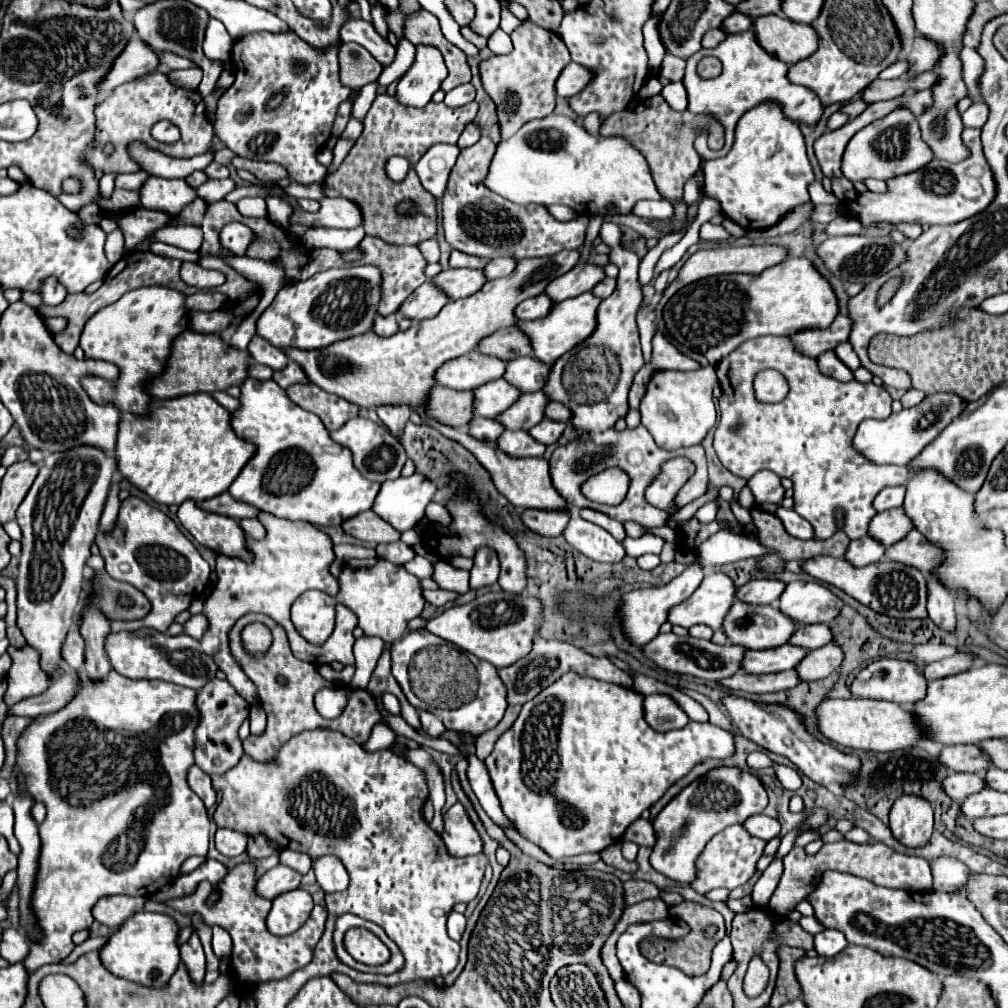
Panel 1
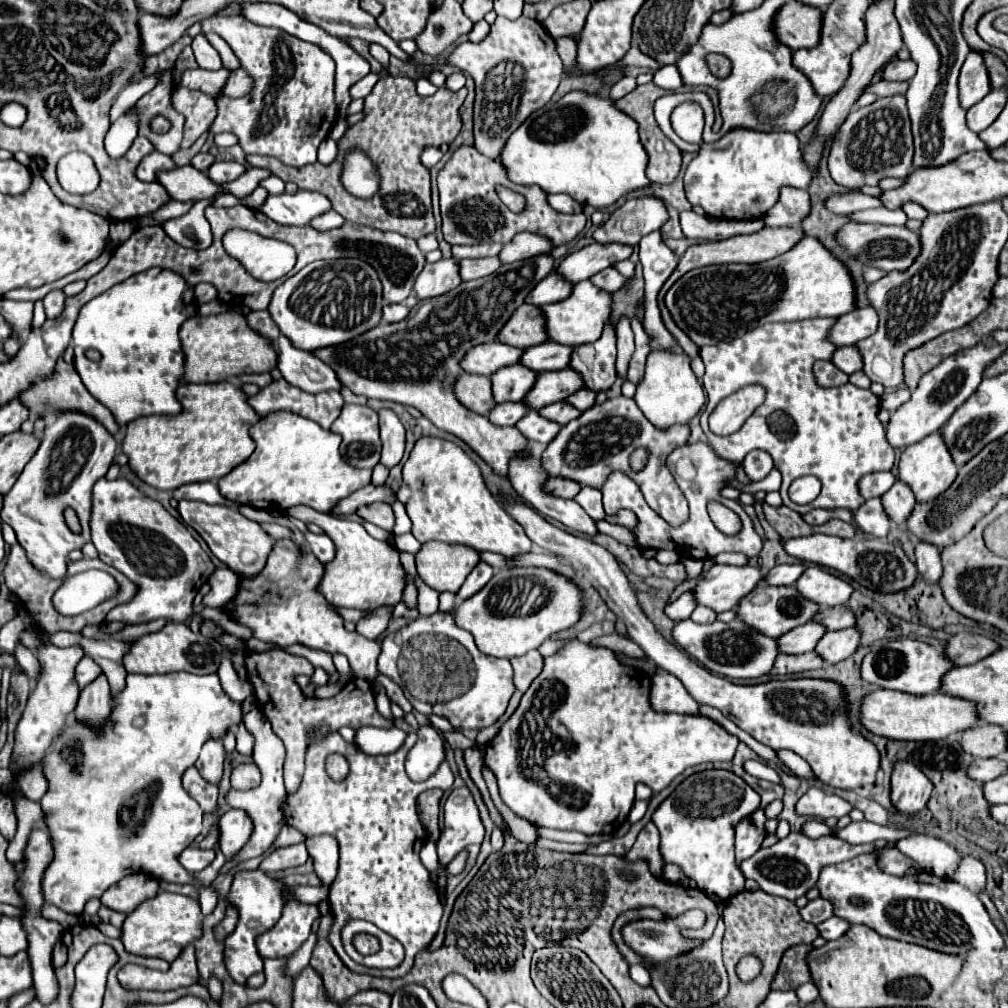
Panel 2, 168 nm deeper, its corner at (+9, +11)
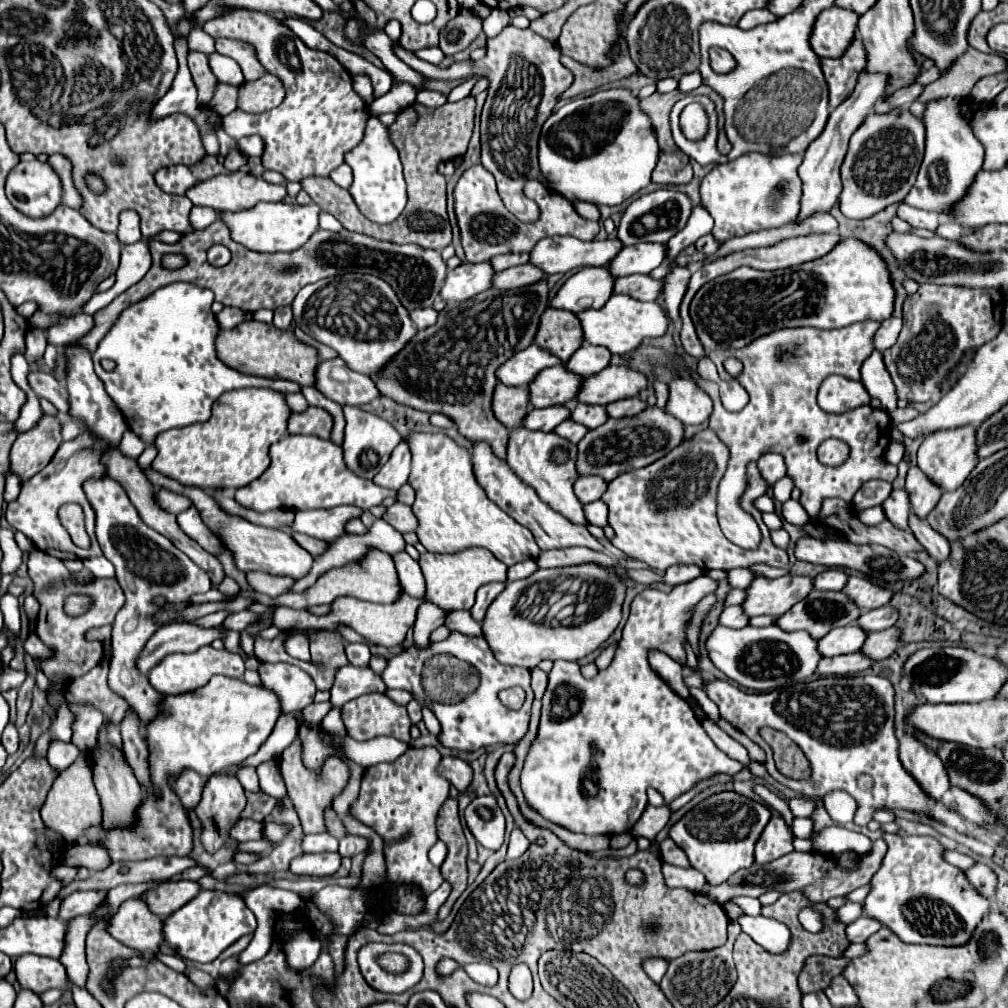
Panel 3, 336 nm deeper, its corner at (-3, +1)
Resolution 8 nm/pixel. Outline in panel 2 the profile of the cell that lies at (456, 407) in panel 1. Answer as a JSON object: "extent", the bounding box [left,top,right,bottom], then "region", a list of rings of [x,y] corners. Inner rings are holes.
{"extent":[454,372,494,416],"region":[[[462,372],[456,378],[454,392],[456,392],[456,398],[460,398],[460,404],[464,404],[468,410],[474,410],[476,414],[486,416],[488,410],[494,406],[488,376]]]}

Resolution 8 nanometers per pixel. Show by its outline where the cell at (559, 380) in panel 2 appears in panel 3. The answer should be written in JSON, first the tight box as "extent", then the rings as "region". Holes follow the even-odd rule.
{"extent":[578,364,648,406],"region":[[[624,364],[608,366],[602,372],[584,380],[580,394],[578,394],[578,402],[606,406],[622,398],[638,396],[646,388],[648,388],[646,374],[634,368],[626,368]]]}

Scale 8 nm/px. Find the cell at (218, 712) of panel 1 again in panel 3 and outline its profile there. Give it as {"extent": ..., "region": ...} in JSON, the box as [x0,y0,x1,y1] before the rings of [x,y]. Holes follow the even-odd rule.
{"extent":[194,776,246,854],"region":[[[212,776],[204,790],[202,790],[202,798],[198,802],[198,806],[194,808],[202,828],[200,828],[200,840],[202,840],[202,846],[206,852],[214,854],[226,840],[230,840],[230,828],[232,828],[232,822],[236,822],[236,818],[240,818],[242,810],[246,806],[246,796],[244,796],[244,788],[242,784],[234,778],[234,776]]]}

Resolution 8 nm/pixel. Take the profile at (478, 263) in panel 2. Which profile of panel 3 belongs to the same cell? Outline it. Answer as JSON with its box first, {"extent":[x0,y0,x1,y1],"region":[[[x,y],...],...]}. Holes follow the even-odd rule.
{"extent":[494,264,546,290],"region":[[[524,264],[524,266],[508,268],[504,272],[496,272],[496,276],[494,276],[494,288],[514,290],[514,288],[520,288],[520,286],[536,284],[536,282],[540,282],[544,278],[546,278],[546,274],[540,272],[536,266]]]}

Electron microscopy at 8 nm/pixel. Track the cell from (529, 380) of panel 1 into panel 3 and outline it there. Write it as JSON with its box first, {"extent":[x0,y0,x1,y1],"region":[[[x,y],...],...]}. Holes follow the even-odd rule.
{"extent":[566,344,612,376],"region":[[[584,344],[566,364],[568,370],[580,374],[580,376],[592,376],[610,366],[612,352],[606,350],[606,346],[592,346]]]}

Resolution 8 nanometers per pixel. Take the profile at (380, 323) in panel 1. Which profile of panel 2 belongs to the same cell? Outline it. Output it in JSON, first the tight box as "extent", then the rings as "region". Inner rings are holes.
{"extent":[382,304,408,322],"region":[[[384,304],[382,320],[384,322],[400,322],[408,316],[408,308],[404,304]]]}

